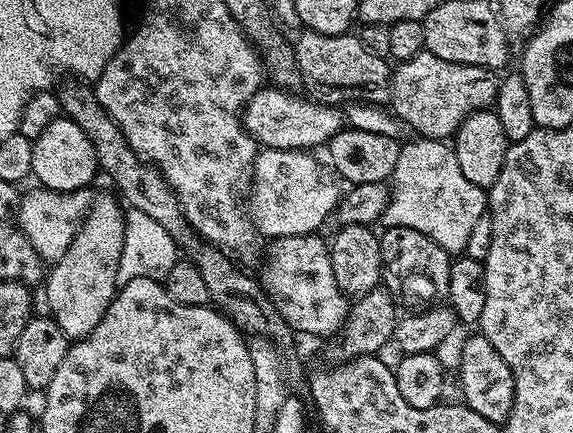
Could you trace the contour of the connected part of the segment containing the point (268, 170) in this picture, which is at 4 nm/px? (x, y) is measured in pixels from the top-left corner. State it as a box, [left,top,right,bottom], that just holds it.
[251,147,343,239]

